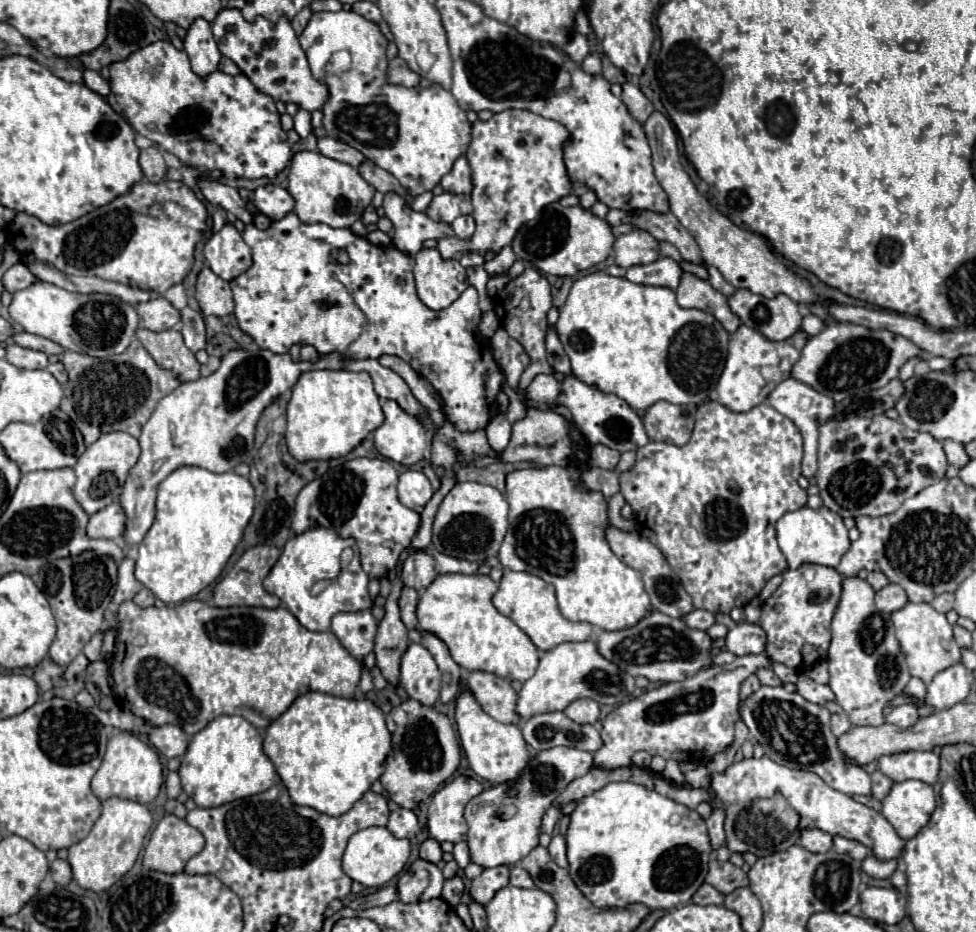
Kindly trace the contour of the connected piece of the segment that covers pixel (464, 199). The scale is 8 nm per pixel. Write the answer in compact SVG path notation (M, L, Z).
M442 192L440 196L434 196L426 214L432 220L442 220L452 224L454 218L458 218L460 214L470 214L472 212L472 204L470 204L470 196L468 194L450 194L450 192Z

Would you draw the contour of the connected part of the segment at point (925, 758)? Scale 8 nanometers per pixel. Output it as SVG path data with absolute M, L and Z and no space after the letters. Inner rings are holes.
M900 752L878 758L878 770L894 782L910 778L934 784L940 772L940 758L936 752Z

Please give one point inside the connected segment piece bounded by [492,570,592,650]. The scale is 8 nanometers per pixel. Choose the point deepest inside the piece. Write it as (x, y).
(528, 600)

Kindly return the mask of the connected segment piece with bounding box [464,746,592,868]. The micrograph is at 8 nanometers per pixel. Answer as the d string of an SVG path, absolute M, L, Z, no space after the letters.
M554 746L552 750L542 750L534 758L530 758L528 766L520 772L518 778L508 780L504 784L494 784L480 792L476 798L472 798L466 804L464 818L468 822L468 846L470 846L470 856L472 862L480 864L482 868L494 868L500 864L514 866L518 864L532 848L538 846L538 834L540 834L540 820L546 812L546 808L558 798L558 794L568 786L578 776L584 776L592 768L592 754L576 748L566 748L566 746Z

